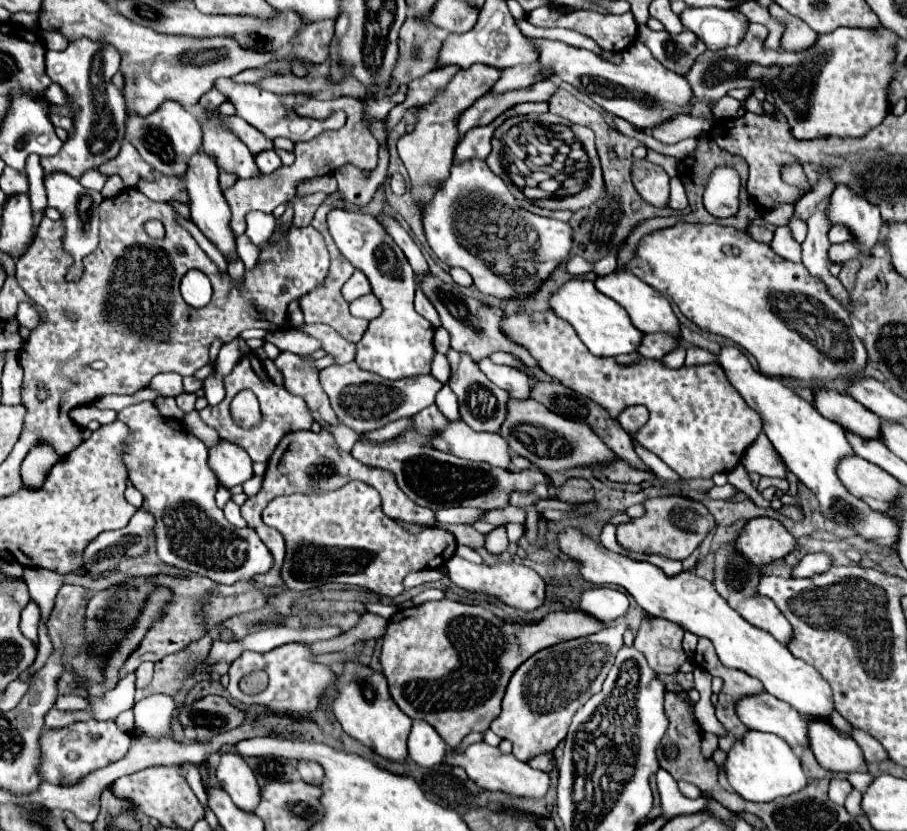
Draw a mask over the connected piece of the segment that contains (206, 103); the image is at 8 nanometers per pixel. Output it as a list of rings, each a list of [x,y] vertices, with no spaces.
[[[212,88],[212,92],[206,92],[202,98],[200,98],[200,106],[202,108],[208,108],[208,110],[214,110],[214,108],[218,108],[222,102],[228,102],[228,96],[224,96],[224,94],[220,94],[216,88]]]

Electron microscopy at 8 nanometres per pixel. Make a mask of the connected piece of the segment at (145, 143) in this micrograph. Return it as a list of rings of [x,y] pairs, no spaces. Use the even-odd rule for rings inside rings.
[[[164,102],[158,110],[148,116],[140,116],[136,112],[128,114],[126,120],[126,138],[138,150],[138,154],[160,174],[168,176],[184,176],[184,168],[188,168],[188,160],[202,148],[202,128],[194,114],[190,114],[178,102]]]

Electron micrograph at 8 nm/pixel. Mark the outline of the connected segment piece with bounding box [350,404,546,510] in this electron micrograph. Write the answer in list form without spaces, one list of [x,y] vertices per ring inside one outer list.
[[[436,404],[424,408],[420,416],[414,416],[414,428],[408,430],[404,436],[398,436],[392,442],[370,442],[358,440],[352,448],[352,456],[372,468],[382,468],[394,474],[398,486],[410,500],[424,508],[440,510],[450,506],[480,506],[480,508],[504,508],[508,506],[510,492],[514,490],[534,490],[538,482],[546,484],[546,478],[538,470],[524,470],[524,472],[504,472],[502,468],[492,468],[488,464],[476,464],[470,460],[460,460],[452,454],[438,452],[430,444],[430,436],[438,434],[440,428],[448,422]]]

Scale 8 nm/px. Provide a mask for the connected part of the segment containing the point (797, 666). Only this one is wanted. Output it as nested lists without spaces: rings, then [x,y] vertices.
[[[574,526],[558,532],[558,546],[566,556],[580,564],[580,574],[584,580],[598,586],[612,584],[624,588],[646,614],[672,620],[674,624],[680,624],[686,632],[712,640],[716,654],[724,666],[744,670],[746,674],[758,678],[764,684],[766,692],[794,706],[804,718],[830,720],[830,712],[834,710],[832,690],[826,680],[816,672],[816,668],[792,656],[788,648],[772,638],[768,632],[748,624],[734,608],[728,606],[728,602],[716,592],[712,582],[696,576],[694,572],[666,576],[658,566],[650,562],[638,562],[628,556],[610,552],[598,540],[586,536],[580,528]]]

